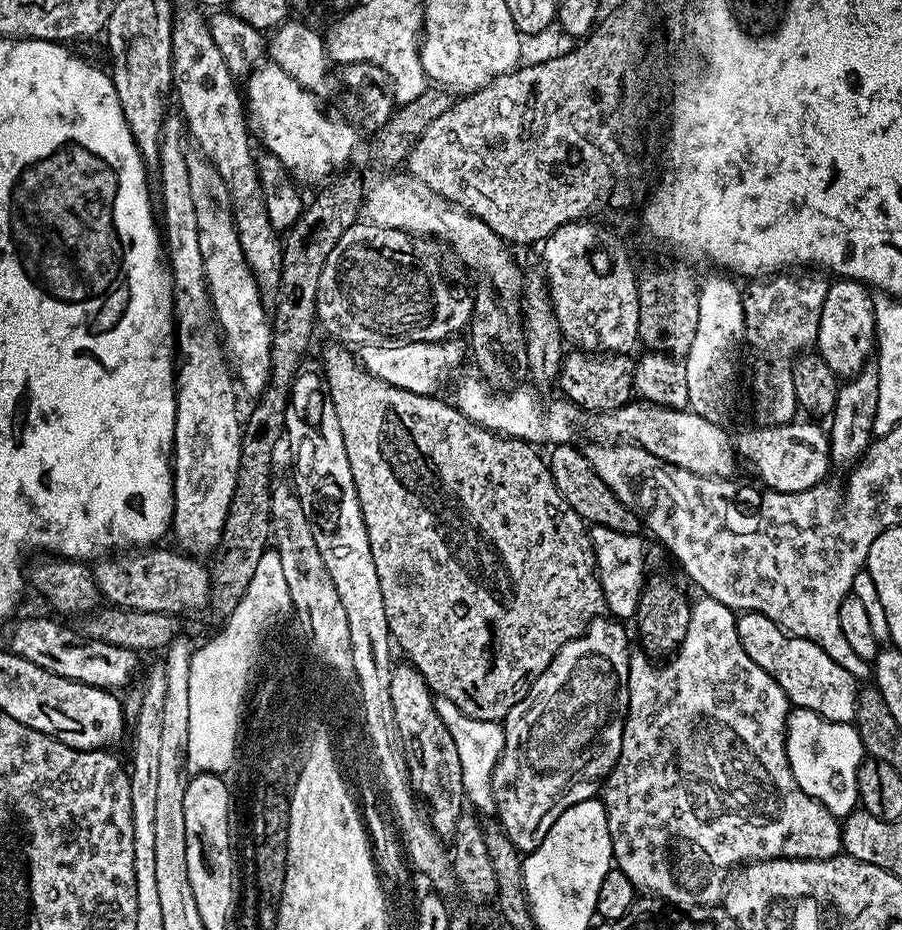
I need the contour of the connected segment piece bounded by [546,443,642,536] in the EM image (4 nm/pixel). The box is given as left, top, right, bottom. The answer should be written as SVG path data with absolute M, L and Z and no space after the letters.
M575 443L557 444L551 449L552 457L547 457L546 463L554 478L554 486L558 486L558 494L562 494L565 502L589 525L618 530L627 536L639 533L642 528L640 517L615 496L602 478L598 478L598 474L588 465L587 455L576 447Z

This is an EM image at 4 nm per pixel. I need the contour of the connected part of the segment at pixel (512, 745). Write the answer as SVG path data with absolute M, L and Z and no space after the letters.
M597 618L589 622L584 633L578 638L567 640L565 644L556 651L556 656L550 662L550 666L540 675L537 680L532 682L530 690L510 709L503 718L504 726L504 753L500 755L500 760L492 772L492 797L496 799L495 815L503 826L504 832L510 838L510 842L521 854L532 852L538 846L542 846L542 838L550 834L550 826L558 822L562 813L583 800L591 800L601 791L602 785L609 772L618 762L620 751L622 750L622 734L624 733L624 715L628 713L628 657L630 647L628 648L628 632L623 623L615 619Z

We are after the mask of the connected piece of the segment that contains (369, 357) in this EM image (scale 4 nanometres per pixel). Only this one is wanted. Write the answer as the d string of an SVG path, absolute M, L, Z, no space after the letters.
M458 338L435 340L428 343L384 342L382 346L376 342L363 345L358 352L358 359L364 369L375 377L380 377L388 385L399 389L410 390L411 393L433 395L438 392L440 384L456 369L466 356L466 346Z

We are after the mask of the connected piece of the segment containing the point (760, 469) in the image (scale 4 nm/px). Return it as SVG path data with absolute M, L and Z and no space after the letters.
M793 422L791 424L770 424L767 426L756 426L753 432L744 432L735 441L736 451L741 457L744 456L752 463L754 471L760 475L760 480L765 485L765 489L773 492L797 492L806 490L810 486L821 483L824 476L830 469L830 436L827 431L819 428L819 423L808 422L812 424L800 424Z

